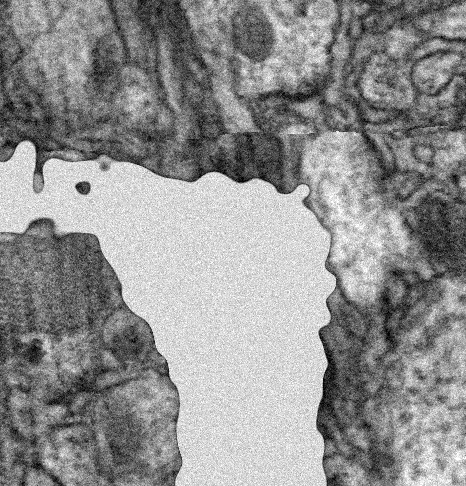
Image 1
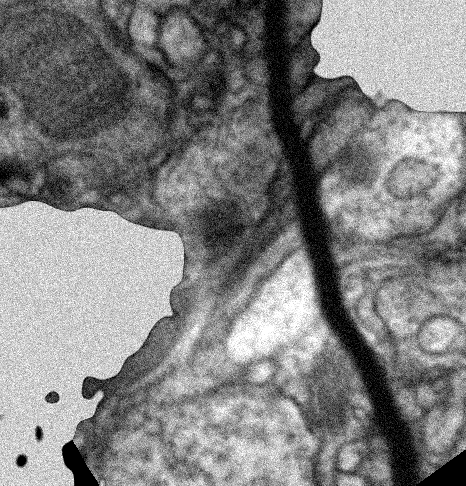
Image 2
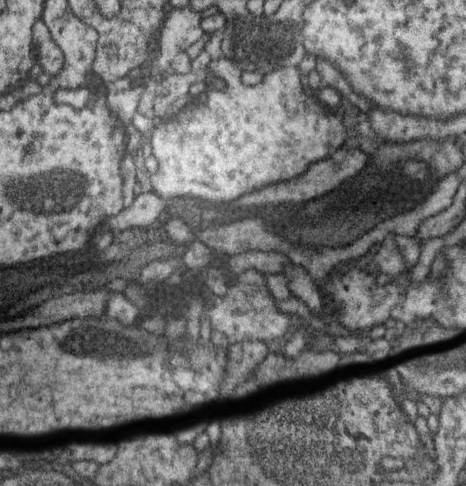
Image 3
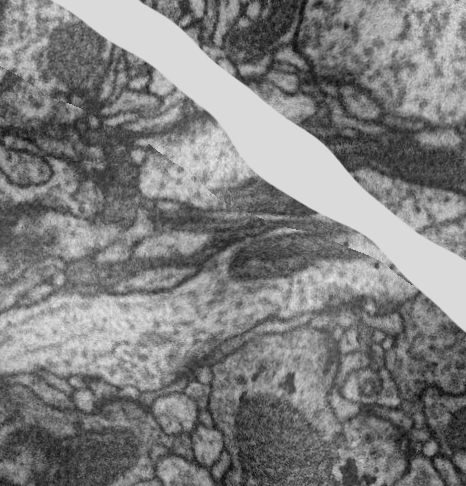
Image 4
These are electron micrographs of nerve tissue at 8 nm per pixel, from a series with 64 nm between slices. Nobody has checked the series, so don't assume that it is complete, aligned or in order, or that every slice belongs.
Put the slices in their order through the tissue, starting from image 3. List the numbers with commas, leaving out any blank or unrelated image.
3, 1, 2, 4

